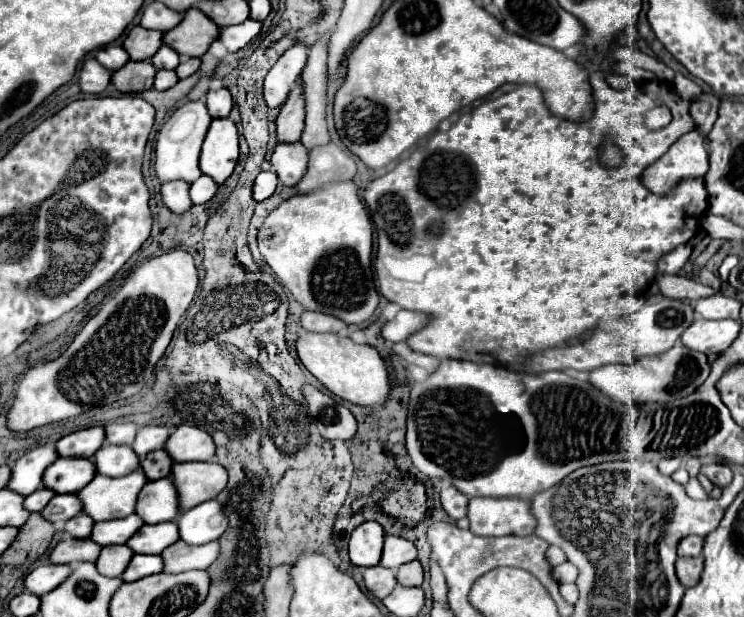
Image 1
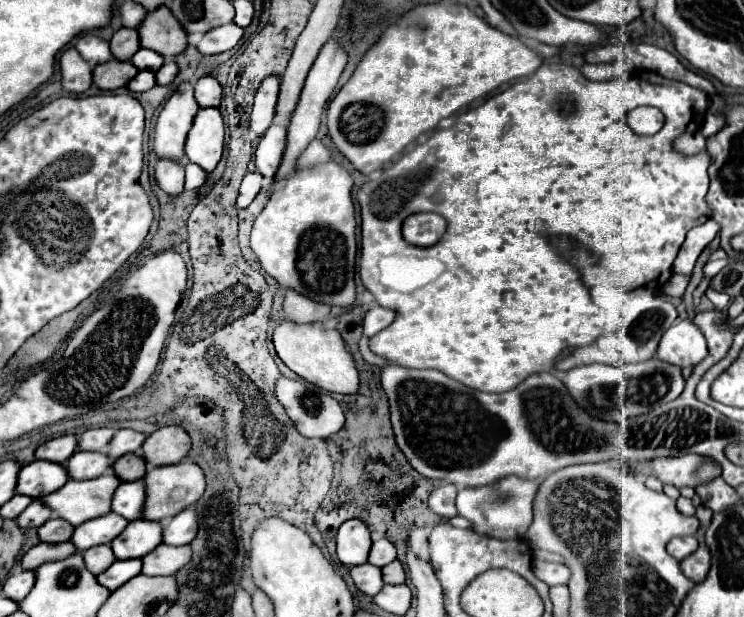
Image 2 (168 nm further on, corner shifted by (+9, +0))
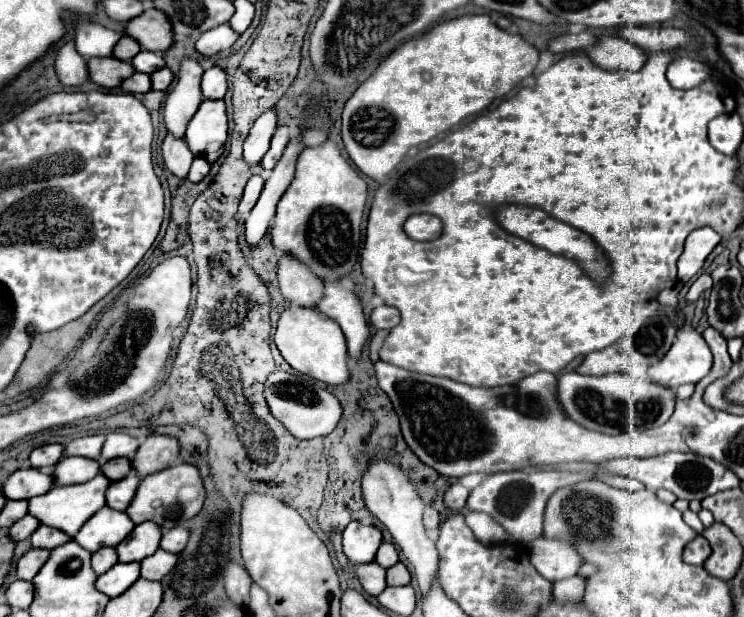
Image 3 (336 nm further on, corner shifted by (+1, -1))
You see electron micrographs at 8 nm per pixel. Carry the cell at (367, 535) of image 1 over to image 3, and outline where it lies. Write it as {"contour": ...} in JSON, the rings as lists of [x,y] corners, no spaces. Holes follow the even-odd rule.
{"contour":[[[350,522],[344,530],[344,554],[352,564],[372,562],[382,544],[382,534],[374,526]]]}

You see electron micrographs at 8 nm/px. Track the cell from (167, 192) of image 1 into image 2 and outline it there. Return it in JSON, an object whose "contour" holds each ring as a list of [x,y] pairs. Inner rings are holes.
{"contour":[[[158,159],[156,181],[168,195],[180,195],[184,191],[184,165],[176,159]]]}

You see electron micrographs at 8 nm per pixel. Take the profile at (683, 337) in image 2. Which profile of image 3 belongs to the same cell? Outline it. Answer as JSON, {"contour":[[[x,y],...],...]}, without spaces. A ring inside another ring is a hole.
{"contour":[[[684,326],[682,330],[678,330],[668,354],[648,370],[650,380],[668,388],[678,388],[680,384],[688,382],[696,384],[710,372],[712,352],[706,340],[700,332],[686,328],[692,326]]]}

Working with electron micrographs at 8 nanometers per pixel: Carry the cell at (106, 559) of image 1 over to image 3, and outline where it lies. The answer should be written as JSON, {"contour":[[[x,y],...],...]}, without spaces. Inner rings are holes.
{"contour":[[[100,548],[92,554],[92,568],[96,574],[108,572],[118,562],[118,554],[114,548]]]}

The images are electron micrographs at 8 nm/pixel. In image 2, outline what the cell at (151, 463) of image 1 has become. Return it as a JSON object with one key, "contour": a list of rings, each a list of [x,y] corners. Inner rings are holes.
{"contour":[[[128,453],[128,455],[122,455],[120,459],[116,459],[112,469],[120,481],[136,481],[136,479],[142,479],[146,473],[144,461],[138,459],[134,453]]]}

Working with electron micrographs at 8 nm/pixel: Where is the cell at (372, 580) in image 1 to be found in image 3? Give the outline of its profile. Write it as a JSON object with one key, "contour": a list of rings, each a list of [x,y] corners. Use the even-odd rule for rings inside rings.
{"contour":[[[376,562],[360,564],[356,568],[356,576],[370,596],[378,596],[386,588],[386,570],[380,568],[380,564]]]}

